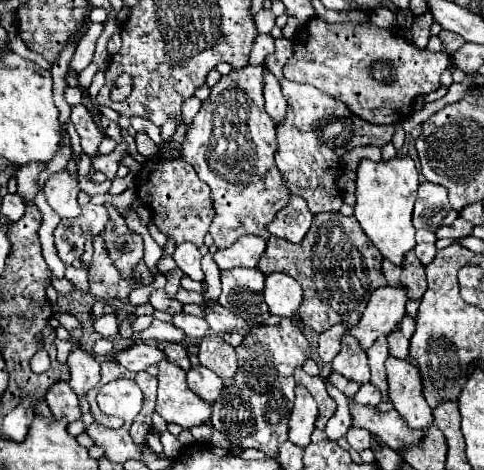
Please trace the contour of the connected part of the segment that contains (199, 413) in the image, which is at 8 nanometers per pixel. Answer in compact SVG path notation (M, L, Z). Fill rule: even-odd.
M163 360L159 364L159 392L157 392L157 414L163 420L179 424L181 428L193 428L205 424L211 416L211 406L207 406L199 396L189 392L185 382L185 370Z

